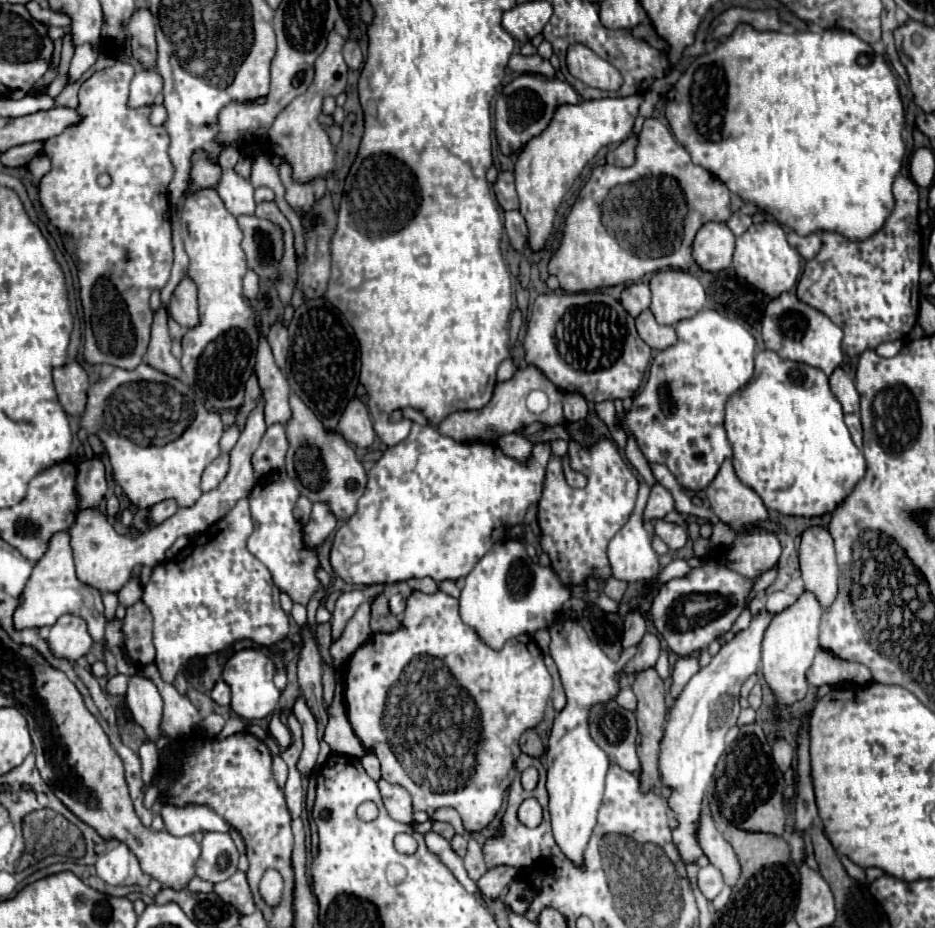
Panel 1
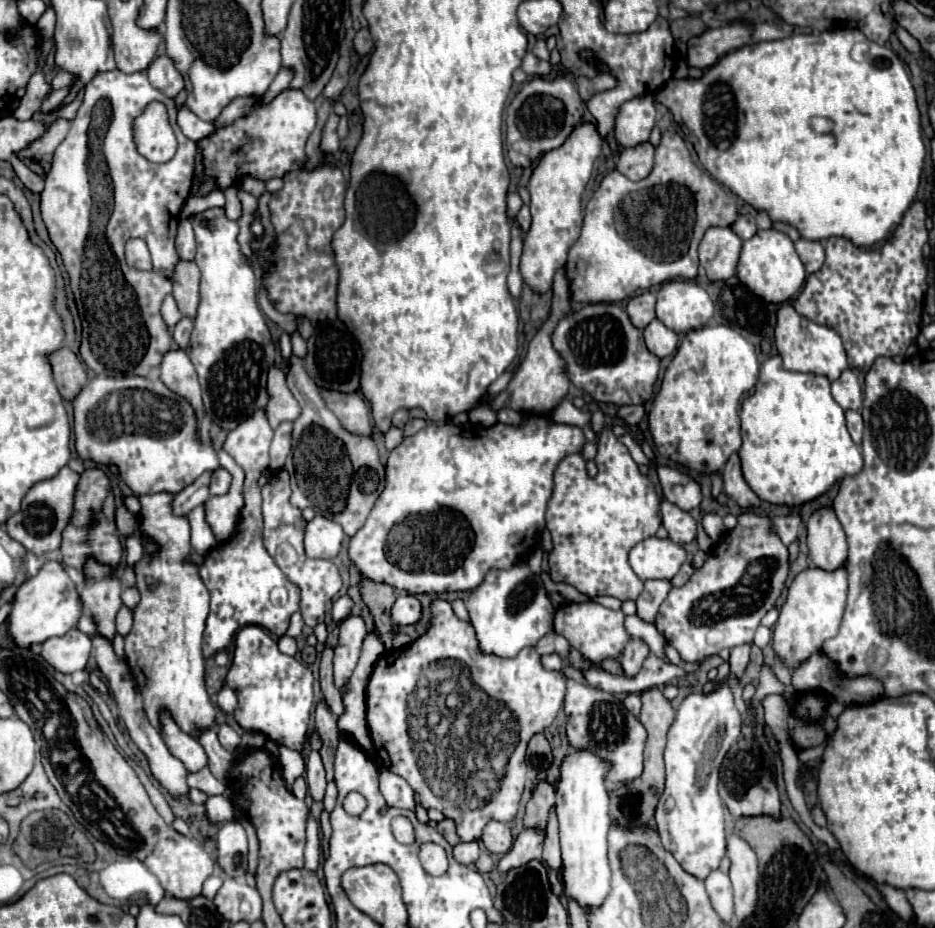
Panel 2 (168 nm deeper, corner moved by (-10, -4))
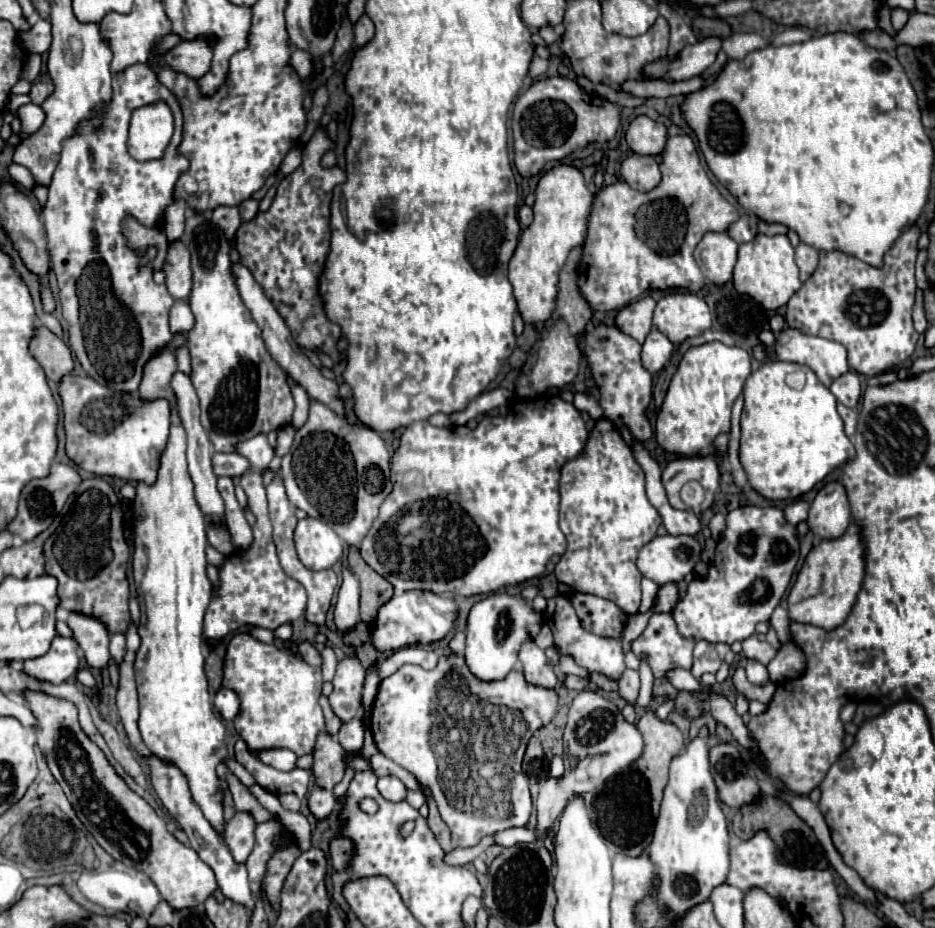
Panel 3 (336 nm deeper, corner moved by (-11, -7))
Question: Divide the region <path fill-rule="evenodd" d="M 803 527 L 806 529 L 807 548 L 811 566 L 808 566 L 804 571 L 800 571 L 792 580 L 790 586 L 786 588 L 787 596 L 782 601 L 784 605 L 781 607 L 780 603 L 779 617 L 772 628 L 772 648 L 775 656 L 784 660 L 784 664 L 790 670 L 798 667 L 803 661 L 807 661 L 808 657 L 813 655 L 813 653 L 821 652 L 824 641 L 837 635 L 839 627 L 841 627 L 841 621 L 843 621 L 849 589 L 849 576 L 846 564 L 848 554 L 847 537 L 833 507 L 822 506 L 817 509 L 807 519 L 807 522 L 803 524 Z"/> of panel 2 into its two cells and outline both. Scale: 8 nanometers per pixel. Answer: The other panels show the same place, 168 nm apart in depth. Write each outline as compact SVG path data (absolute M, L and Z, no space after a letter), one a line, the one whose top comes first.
M833 507L817 509L803 527L811 566L831 570L847 562L847 537Z
M846 563L831 570L808 566L786 588L784 605L781 607L780 603L779 617L772 628L772 648L790 670L807 661L813 653L821 652L824 641L837 635L847 603L848 577Z

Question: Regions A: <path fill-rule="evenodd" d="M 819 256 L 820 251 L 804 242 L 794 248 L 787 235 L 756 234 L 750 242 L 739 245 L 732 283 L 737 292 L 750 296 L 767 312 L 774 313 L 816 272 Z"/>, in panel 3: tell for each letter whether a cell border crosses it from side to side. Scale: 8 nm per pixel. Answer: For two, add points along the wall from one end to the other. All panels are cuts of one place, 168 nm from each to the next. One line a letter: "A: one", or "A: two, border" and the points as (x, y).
A: two, border (794, 248), (794, 259), (799, 270), (799, 279), (802, 282)

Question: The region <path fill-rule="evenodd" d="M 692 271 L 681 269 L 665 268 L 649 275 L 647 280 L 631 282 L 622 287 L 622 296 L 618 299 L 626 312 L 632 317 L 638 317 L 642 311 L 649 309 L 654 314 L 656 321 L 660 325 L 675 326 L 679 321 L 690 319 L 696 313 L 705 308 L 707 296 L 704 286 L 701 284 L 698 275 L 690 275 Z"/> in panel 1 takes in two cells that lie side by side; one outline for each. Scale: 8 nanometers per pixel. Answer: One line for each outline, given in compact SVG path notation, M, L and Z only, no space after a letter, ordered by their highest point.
M665 268L649 275L649 311L660 325L675 326L705 308L707 296L698 275L692 271Z
M648 280L628 283L620 290L623 289L622 296L619 295L618 299L632 317L638 317L642 311L649 309L651 291Z

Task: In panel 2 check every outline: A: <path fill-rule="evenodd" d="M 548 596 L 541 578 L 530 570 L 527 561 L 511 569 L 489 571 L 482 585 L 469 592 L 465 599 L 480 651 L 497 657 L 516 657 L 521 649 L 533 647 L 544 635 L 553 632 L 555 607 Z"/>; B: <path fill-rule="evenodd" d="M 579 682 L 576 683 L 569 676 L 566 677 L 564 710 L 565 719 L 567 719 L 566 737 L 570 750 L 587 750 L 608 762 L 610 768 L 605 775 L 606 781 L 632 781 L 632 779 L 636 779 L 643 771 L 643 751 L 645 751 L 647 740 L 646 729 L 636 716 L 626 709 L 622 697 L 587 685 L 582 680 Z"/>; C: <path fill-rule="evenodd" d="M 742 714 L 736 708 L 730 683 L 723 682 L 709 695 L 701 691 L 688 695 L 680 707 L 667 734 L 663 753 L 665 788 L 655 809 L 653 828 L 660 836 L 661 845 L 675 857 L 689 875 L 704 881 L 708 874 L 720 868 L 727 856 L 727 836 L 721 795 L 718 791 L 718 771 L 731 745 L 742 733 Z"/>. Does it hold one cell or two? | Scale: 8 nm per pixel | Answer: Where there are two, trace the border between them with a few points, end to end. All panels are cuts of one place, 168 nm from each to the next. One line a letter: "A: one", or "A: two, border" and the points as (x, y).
A: one
B: one
C: one

